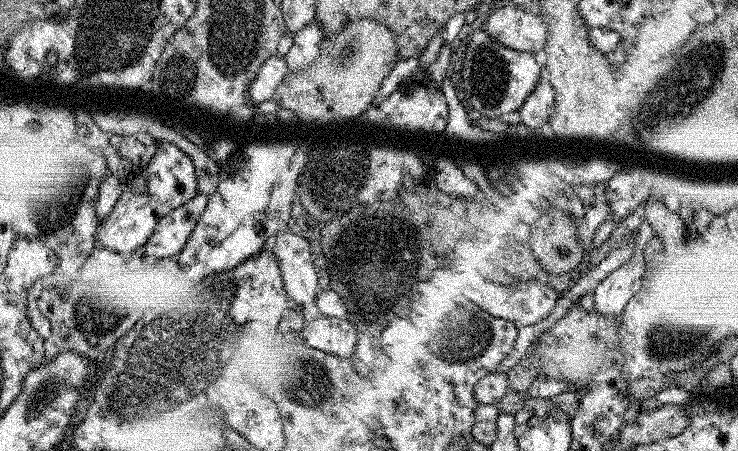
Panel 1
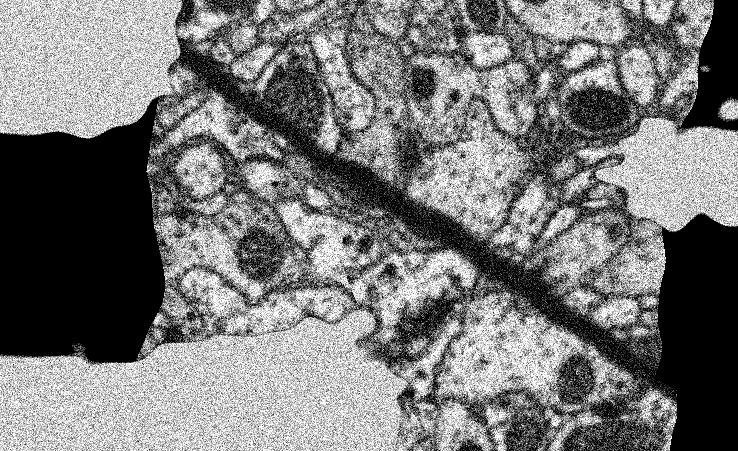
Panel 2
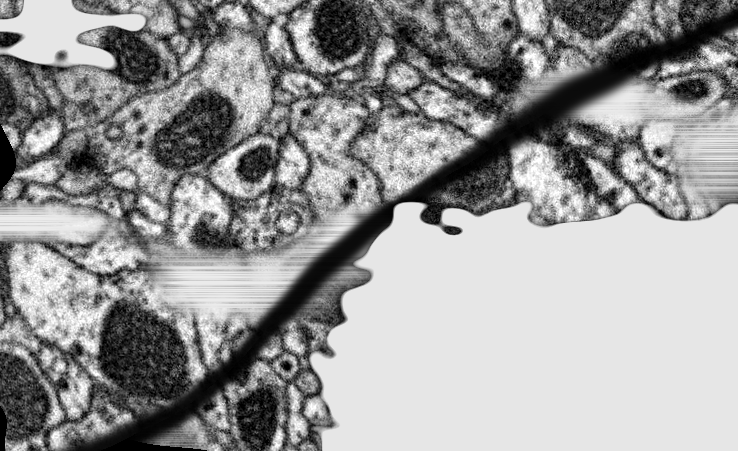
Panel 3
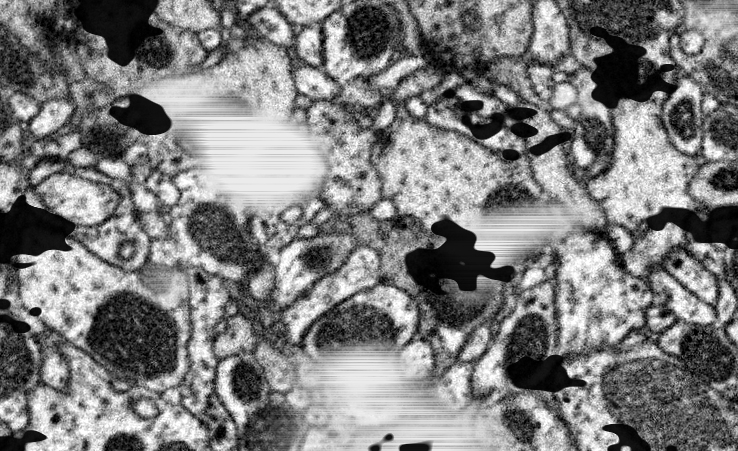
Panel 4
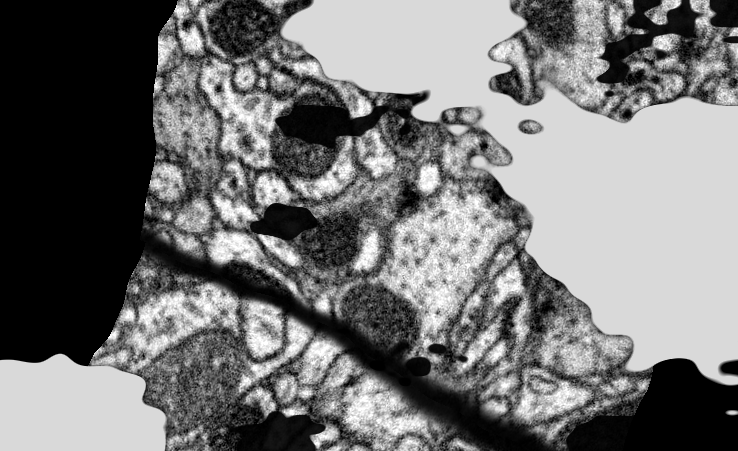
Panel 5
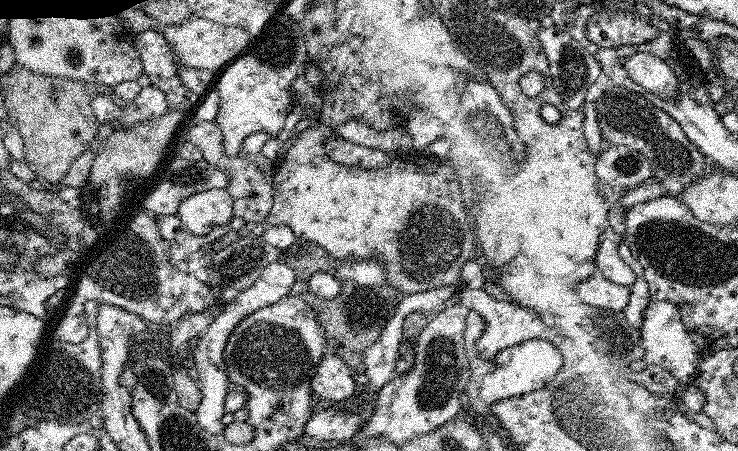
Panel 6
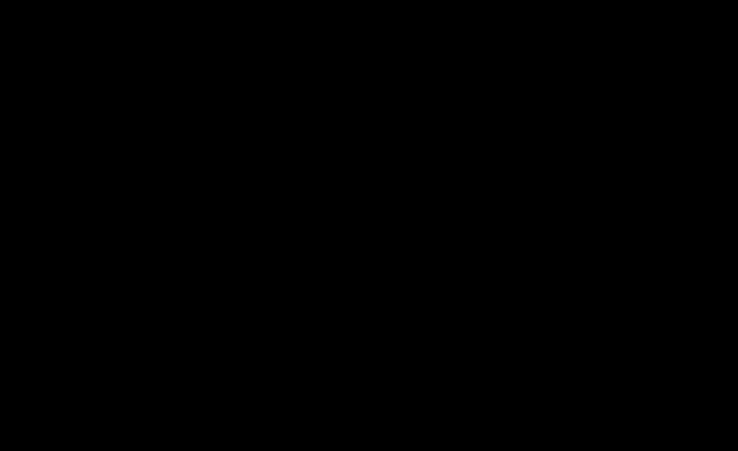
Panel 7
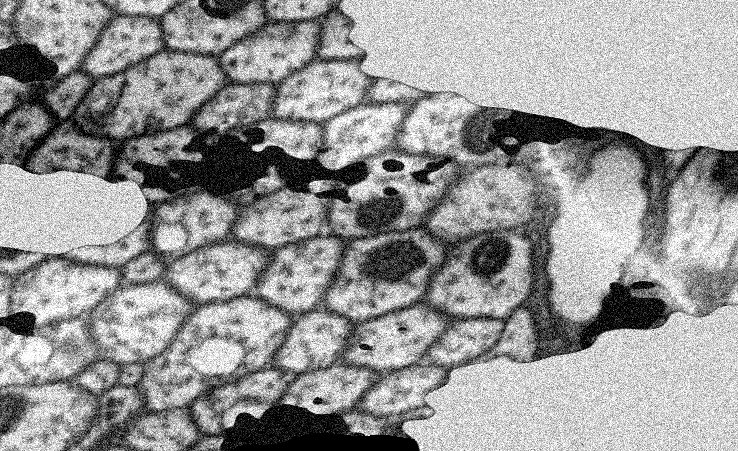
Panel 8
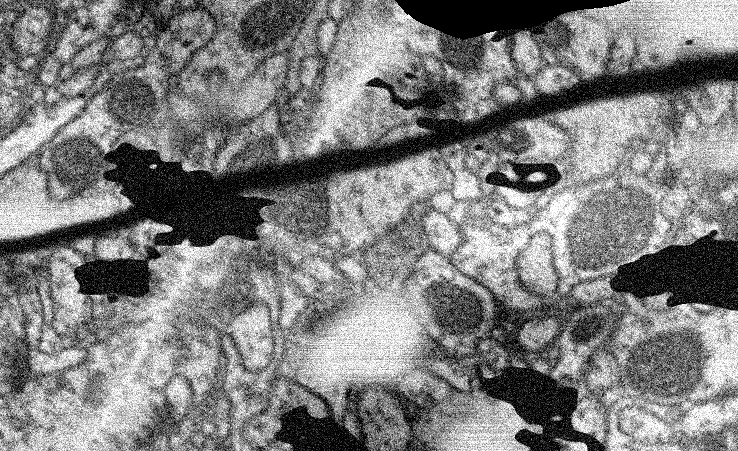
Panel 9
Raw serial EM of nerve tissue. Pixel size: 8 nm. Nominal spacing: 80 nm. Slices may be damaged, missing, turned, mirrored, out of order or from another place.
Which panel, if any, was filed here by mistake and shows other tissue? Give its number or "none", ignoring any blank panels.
8

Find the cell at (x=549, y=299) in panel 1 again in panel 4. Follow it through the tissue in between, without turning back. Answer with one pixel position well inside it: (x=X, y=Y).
(x=362, y=273)

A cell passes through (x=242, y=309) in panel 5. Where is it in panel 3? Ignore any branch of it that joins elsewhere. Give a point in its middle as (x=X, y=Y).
(x=567, y=217)

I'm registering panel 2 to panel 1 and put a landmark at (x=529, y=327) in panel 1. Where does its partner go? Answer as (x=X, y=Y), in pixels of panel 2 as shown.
(x=313, y=33)

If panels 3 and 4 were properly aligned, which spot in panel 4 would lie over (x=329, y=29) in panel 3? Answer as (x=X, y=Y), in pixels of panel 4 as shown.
(x=355, y=37)

